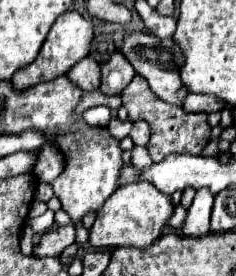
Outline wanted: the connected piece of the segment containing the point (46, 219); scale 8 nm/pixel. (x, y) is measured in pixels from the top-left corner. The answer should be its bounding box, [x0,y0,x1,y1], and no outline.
[28,210,54,234]

